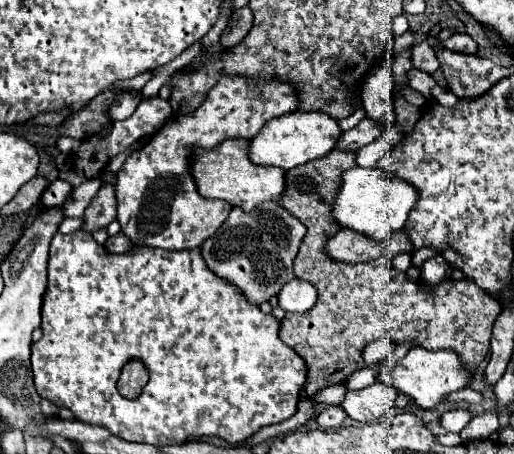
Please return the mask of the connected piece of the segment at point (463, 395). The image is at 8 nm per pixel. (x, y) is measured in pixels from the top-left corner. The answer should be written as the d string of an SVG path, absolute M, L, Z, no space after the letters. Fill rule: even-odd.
M470 388L452 392L445 396L445 402L454 402L458 400L465 400L469 403L478 403L483 400L483 395L480 392L473 391Z

